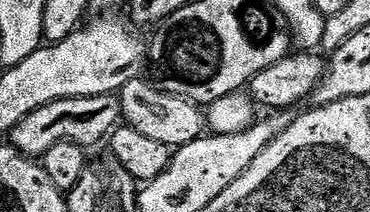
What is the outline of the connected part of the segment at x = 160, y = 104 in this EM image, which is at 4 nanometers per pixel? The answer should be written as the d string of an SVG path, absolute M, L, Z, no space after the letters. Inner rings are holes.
M147 78L131 79L125 87L120 88L118 94L123 122L138 129L138 133L152 138L153 141L162 141L162 145L175 149L184 147L205 134L206 115L197 104L191 103L189 99L161 91Z

